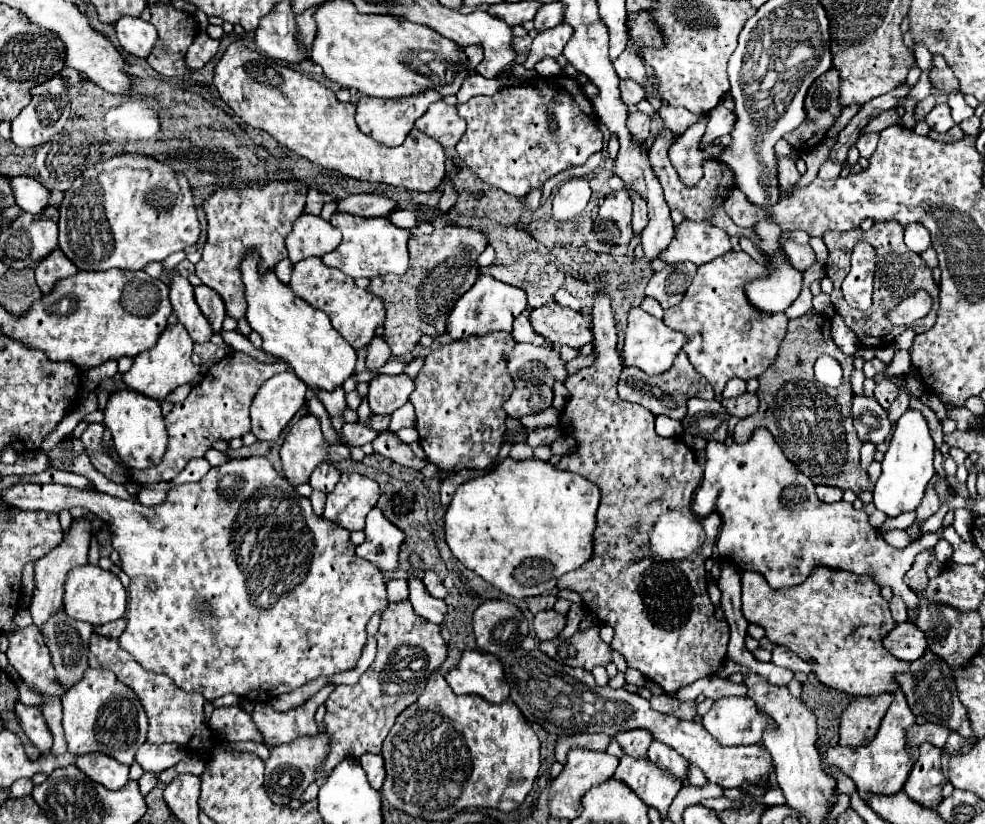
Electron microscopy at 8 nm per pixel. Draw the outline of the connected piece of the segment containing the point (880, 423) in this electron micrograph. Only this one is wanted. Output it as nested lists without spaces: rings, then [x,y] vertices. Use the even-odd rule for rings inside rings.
[[[854,395],[852,415],[860,441],[864,443],[870,441],[874,445],[880,445],[890,435],[892,421],[888,419],[888,411],[882,409],[874,399]]]

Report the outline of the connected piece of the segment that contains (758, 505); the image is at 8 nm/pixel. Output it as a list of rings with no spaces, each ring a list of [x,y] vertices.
[[[756,427],[746,443],[732,443],[732,445],[714,443],[714,449],[706,447],[704,479],[692,501],[692,511],[698,517],[708,517],[710,513],[718,513],[722,517],[722,529],[716,543],[720,557],[738,565],[744,571],[762,573],[768,585],[772,585],[772,589],[798,585],[808,577],[808,573],[816,565],[828,565],[832,569],[844,569],[856,575],[868,575],[880,587],[890,587],[896,597],[904,599],[910,615],[918,607],[918,595],[912,593],[910,587],[906,587],[902,577],[912,567],[918,551],[926,547],[934,547],[938,543],[936,533],[924,533],[922,541],[910,543],[904,549],[896,549],[882,539],[876,527],[870,525],[870,517],[864,509],[854,509],[846,501],[832,504],[820,501],[816,497],[814,483],[810,481],[810,477],[800,473],[796,465],[792,465],[784,457],[780,445],[774,441],[772,433],[766,427],[764,429]]]

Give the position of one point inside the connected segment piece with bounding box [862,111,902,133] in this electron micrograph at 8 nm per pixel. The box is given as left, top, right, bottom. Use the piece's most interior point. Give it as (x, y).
(889, 118)

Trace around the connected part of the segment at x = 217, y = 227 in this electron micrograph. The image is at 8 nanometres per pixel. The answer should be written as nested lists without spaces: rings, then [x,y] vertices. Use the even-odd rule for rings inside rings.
[[[276,181],[246,189],[218,189],[204,203],[208,215],[208,241],[202,251],[202,261],[196,265],[196,275],[224,299],[230,317],[240,319],[246,313],[242,279],[238,277],[238,257],[242,257],[248,247],[256,247],[262,257],[262,269],[274,269],[276,263],[288,257],[286,235],[292,223],[302,215],[306,193],[308,189],[300,183]]]

